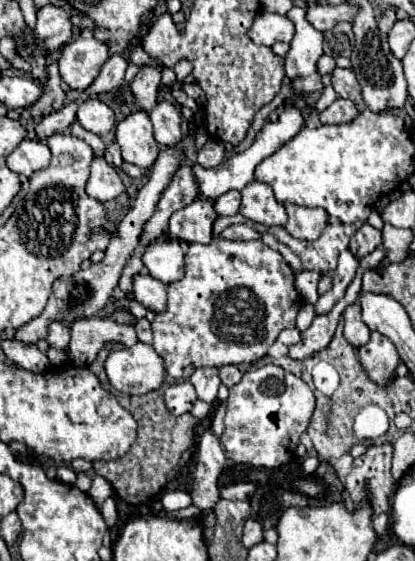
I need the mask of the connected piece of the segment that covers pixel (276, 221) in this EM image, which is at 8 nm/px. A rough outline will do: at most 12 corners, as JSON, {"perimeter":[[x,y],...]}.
{"perimeter":[[257,181],[241,189],[239,213],[255,223],[283,227],[287,213],[273,189]]}

